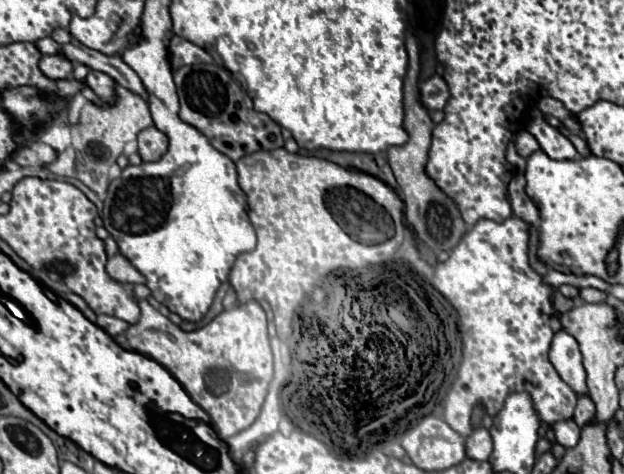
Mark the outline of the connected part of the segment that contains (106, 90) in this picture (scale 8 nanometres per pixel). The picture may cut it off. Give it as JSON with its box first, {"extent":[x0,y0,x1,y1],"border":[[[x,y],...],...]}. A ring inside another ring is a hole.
{"extent":[86,73,116,105],"border":[[[88,73],[86,83],[94,89],[94,93],[108,105],[114,105],[116,101],[116,89],[114,89],[114,81],[110,77],[104,77],[104,73]]]}

